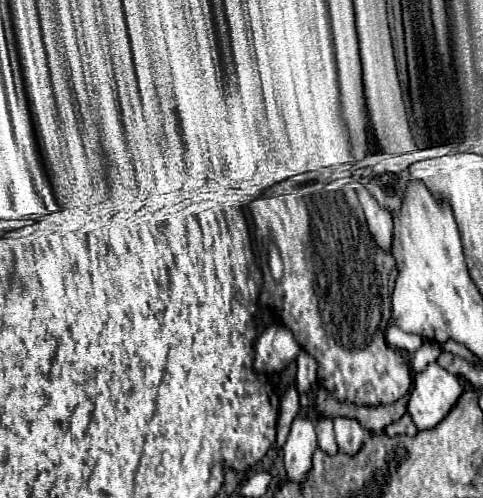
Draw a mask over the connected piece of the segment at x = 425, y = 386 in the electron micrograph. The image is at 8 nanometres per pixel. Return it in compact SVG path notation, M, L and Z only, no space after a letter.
M434 362L414 376L408 414L418 430L430 430L454 408L464 392L466 390L460 384L460 378Z

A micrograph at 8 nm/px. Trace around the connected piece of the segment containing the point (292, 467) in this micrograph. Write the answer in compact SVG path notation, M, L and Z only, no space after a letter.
M300 410L292 422L288 440L284 444L284 466L292 482L304 482L308 470L312 468L312 454L316 450L314 422L308 410Z

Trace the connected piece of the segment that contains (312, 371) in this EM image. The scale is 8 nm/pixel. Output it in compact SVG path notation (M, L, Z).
M300 352L298 358L296 358L296 364L298 364L298 374L296 374L296 384L298 384L298 390L302 394L306 394L310 390L310 386L316 382L316 372L318 372L318 366L316 366L316 360L308 354L308 352Z

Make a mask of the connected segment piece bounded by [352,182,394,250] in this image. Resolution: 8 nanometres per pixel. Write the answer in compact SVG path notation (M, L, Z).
M354 182L354 190L358 194L358 200L362 204L362 210L366 214L366 220L368 220L368 228L372 232L372 236L376 238L378 246L380 248L390 248L392 244L392 238L394 238L394 226L392 226L392 216L388 210L380 208L376 204L376 200L368 194L368 190L364 186L356 186L358 182Z

